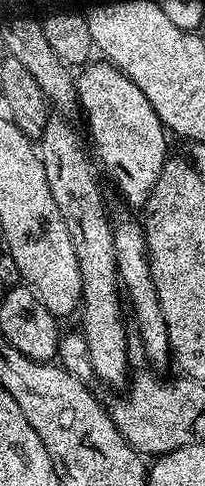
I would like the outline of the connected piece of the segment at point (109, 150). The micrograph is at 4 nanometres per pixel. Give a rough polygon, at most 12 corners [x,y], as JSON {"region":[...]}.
{"region":[[111,62],[76,78],[78,104],[119,196],[146,198],[168,157],[148,96]]}

